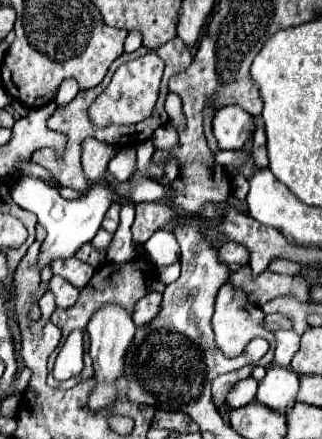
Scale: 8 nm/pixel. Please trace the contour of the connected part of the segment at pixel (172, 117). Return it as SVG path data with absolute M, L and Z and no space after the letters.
M169 92L165 101L165 110L169 116L169 121L173 126L183 127L185 125L185 117L182 112L182 101L179 95Z

